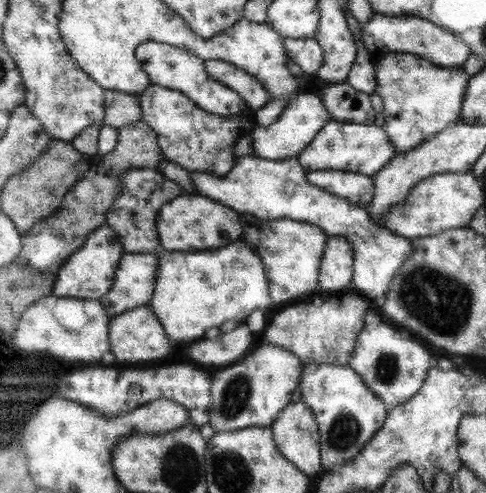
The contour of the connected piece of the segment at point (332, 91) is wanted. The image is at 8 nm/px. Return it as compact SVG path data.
M330 84L318 88L319 96L332 119L348 123L374 123L376 112L370 104L370 95L352 89L348 84Z

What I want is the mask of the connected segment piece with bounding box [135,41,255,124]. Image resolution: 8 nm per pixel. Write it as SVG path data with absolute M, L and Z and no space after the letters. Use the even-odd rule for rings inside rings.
M150 41L143 42L138 46L135 55L140 61L142 69L148 75L151 84L180 91L191 98L197 107L210 112L210 114L216 114L222 118L230 118L230 116L252 117L255 124L254 110L248 106L244 99L240 98L240 94L210 77L206 73L205 60L198 58L188 49Z

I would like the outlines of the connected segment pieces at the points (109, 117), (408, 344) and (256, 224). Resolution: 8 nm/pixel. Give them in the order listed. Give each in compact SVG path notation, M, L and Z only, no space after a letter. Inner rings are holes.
M117 90L104 91L104 124L118 128L142 120L142 110L138 95L121 93Z
M383 320L378 326L365 326L358 333L356 345L346 366L359 374L362 382L380 400L393 407L410 401L422 386L428 369L432 366L430 357L432 354L422 344L413 340L405 330Z
M246 213L240 214L240 224L243 227L240 239L252 246L262 260L272 303L277 305L299 298L308 300L318 288L320 261L327 241L324 230L308 222L286 218L264 220Z

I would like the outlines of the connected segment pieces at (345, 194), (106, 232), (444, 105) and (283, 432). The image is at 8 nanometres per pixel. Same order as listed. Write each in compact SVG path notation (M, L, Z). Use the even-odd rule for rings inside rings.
M309 170L310 184L346 199L352 205L368 208L374 197L374 182L370 176L341 170Z
M104 224L94 229L84 244L76 249L60 267L54 281L52 296L77 300L101 301L115 279L117 264L125 250L116 233Z
M388 52L375 59L375 94L379 94L384 102L382 114L386 123L383 125L396 153L408 152L416 148L422 141L431 135L439 133L447 126L462 121L462 101L466 94L469 74L461 67L448 68L438 66L428 59L417 57L415 54Z
M290 402L271 425L278 450L307 475L324 472L320 456L320 433L312 411L304 402Z

